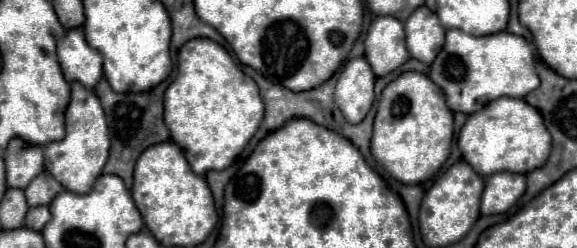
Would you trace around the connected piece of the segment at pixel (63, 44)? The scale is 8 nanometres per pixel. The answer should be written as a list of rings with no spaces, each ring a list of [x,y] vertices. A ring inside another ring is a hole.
[[[72,28],[64,34],[64,38],[58,40],[58,62],[60,62],[62,74],[68,82],[78,80],[82,86],[94,88],[96,82],[102,78],[102,56],[86,44],[82,28]]]

